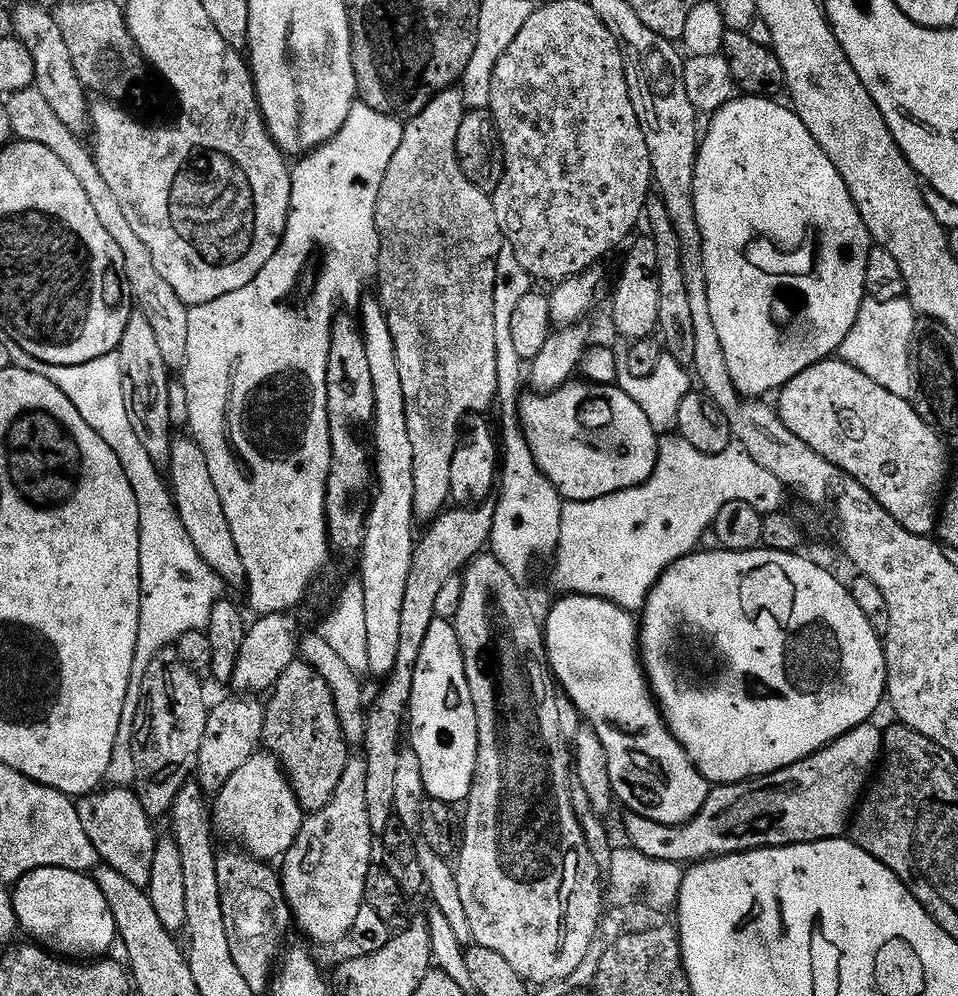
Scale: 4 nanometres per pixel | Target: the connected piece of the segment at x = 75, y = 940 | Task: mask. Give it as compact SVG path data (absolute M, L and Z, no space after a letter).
M43 868L26 874L17 880L11 889L12 905L16 915L16 923L21 929L29 932L37 945L61 958L100 958L108 954L112 943L116 940L116 923L114 914L102 894L98 890L95 879L91 875L65 868Z

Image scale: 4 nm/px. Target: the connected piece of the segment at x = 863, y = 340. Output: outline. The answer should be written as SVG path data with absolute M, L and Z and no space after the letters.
M865 298L858 310L854 330L850 330L850 334L846 334L846 342L842 342L839 359L862 370L866 378L874 378L878 386L886 386L890 394L898 394L898 398L903 400L911 400L912 339L917 319L918 313L906 298L894 302L878 302Z

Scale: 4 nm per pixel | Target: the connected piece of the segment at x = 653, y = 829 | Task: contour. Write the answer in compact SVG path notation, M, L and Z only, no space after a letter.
M872 722L860 724L854 730L842 734L837 740L827 744L822 750L815 752L813 756L808 756L805 760L800 760L777 772L771 772L769 776L758 776L754 780L742 780L739 784L721 784L713 787L709 791L708 800L702 806L702 810L692 820L687 820L685 824L656 824L645 816L625 815L626 818L622 820L622 825L627 832L629 843L646 858L654 858L658 862L674 862L681 866L691 866L701 860L709 860L717 856L729 856L735 852L753 852L755 848L785 848L791 844L813 844L819 840L843 837L849 831L850 821L853 819L884 754L883 731L879 727L876 729L874 725L875 723Z

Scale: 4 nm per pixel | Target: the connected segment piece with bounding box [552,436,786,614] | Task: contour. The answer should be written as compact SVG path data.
M679 436L663 437L655 472L646 483L615 492L606 498L565 503L562 510L562 534L554 553L556 569L552 572L557 593L602 598L614 602L619 608L625 608L627 612L643 613L644 603L648 601L652 587L675 560L689 556L697 548L702 552L723 551L714 527L723 506L734 501L744 501L759 513L768 515L783 509L784 495L786 489L781 480L767 473L740 445L733 444L720 455L706 455Z

